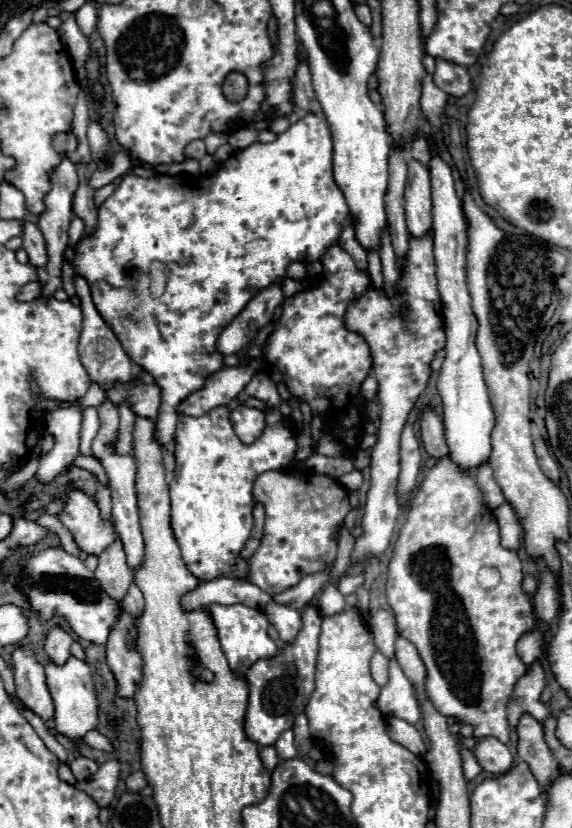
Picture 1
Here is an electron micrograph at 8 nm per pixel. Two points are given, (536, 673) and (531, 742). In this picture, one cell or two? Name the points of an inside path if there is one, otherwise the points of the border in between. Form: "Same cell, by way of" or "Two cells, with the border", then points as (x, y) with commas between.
Two cells, with the border (513, 730), (517, 725), (517, 720), (522, 715), (532, 716), (534, 717), (534, 719), (536, 719), (536, 721), (539, 721), (541, 724), (543, 724)

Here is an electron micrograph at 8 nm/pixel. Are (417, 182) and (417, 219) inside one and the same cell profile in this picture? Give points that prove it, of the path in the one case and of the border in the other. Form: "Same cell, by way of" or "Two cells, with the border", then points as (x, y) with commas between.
Same cell, by way of (415, 218)

